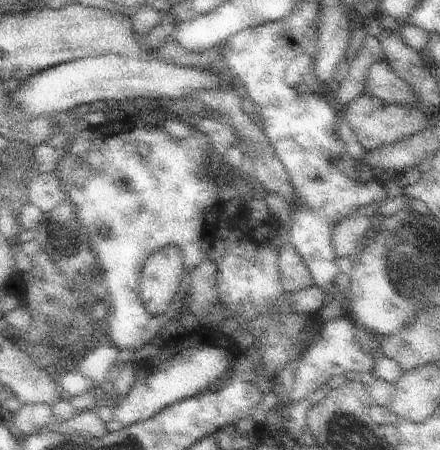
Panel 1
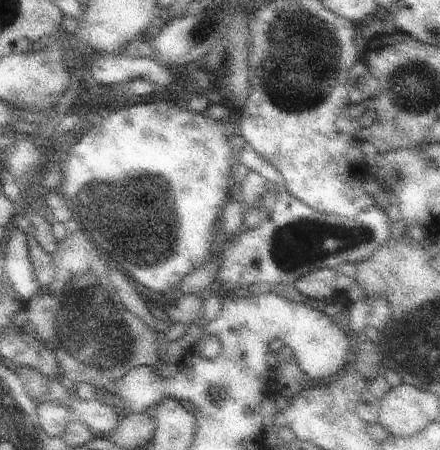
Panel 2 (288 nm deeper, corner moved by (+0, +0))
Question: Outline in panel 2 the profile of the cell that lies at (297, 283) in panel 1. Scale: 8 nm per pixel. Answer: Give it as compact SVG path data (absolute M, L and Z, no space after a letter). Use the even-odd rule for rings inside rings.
M315 270L301 276L293 286L313 300L329 300L337 294L337 274L335 270Z

